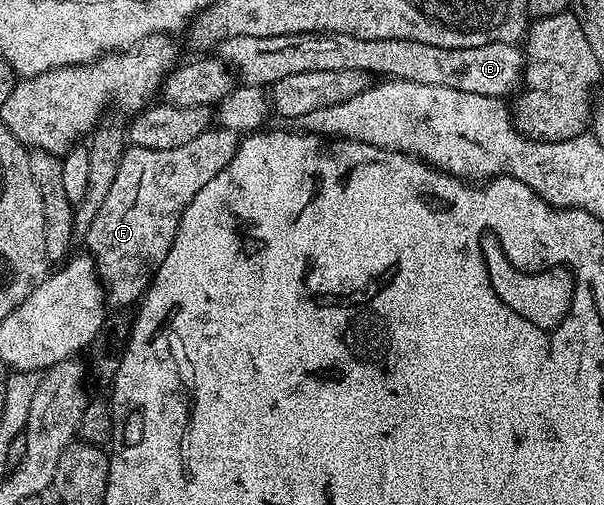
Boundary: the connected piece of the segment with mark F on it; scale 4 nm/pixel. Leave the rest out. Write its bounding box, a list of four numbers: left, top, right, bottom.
[86,127,238,311]

